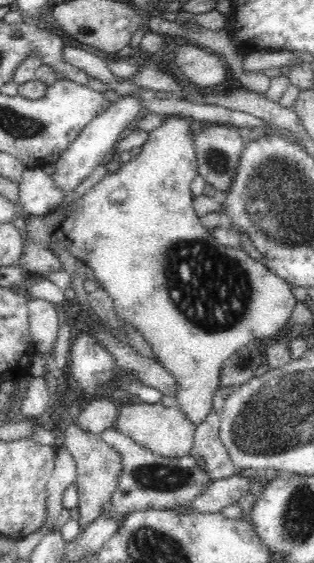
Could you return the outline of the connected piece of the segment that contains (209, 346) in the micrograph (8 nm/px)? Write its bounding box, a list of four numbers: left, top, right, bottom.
[17,116,298,426]

